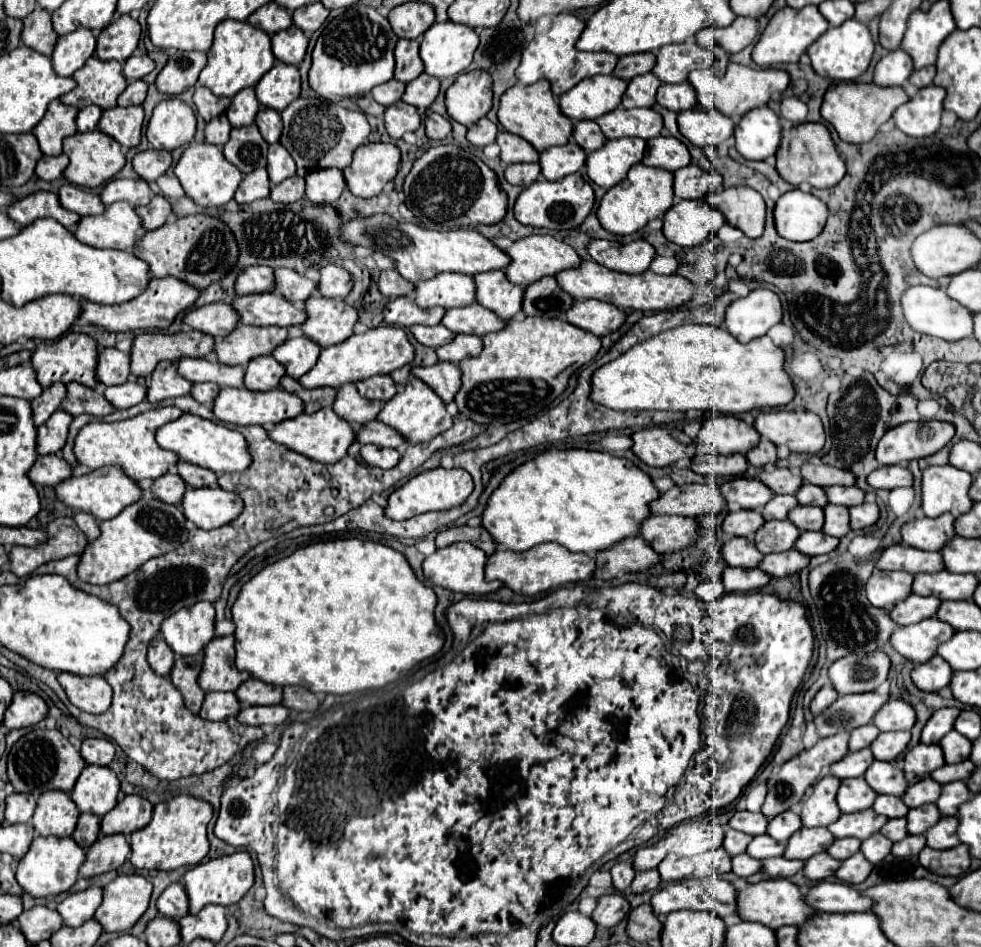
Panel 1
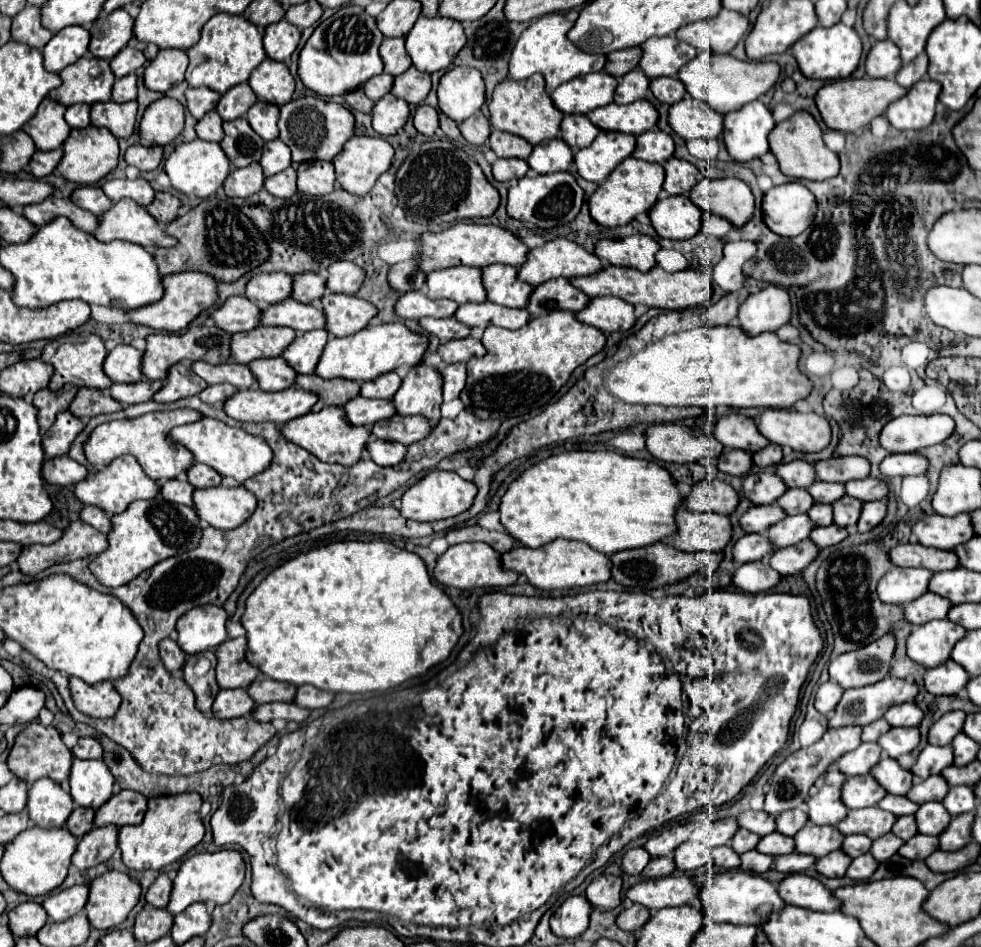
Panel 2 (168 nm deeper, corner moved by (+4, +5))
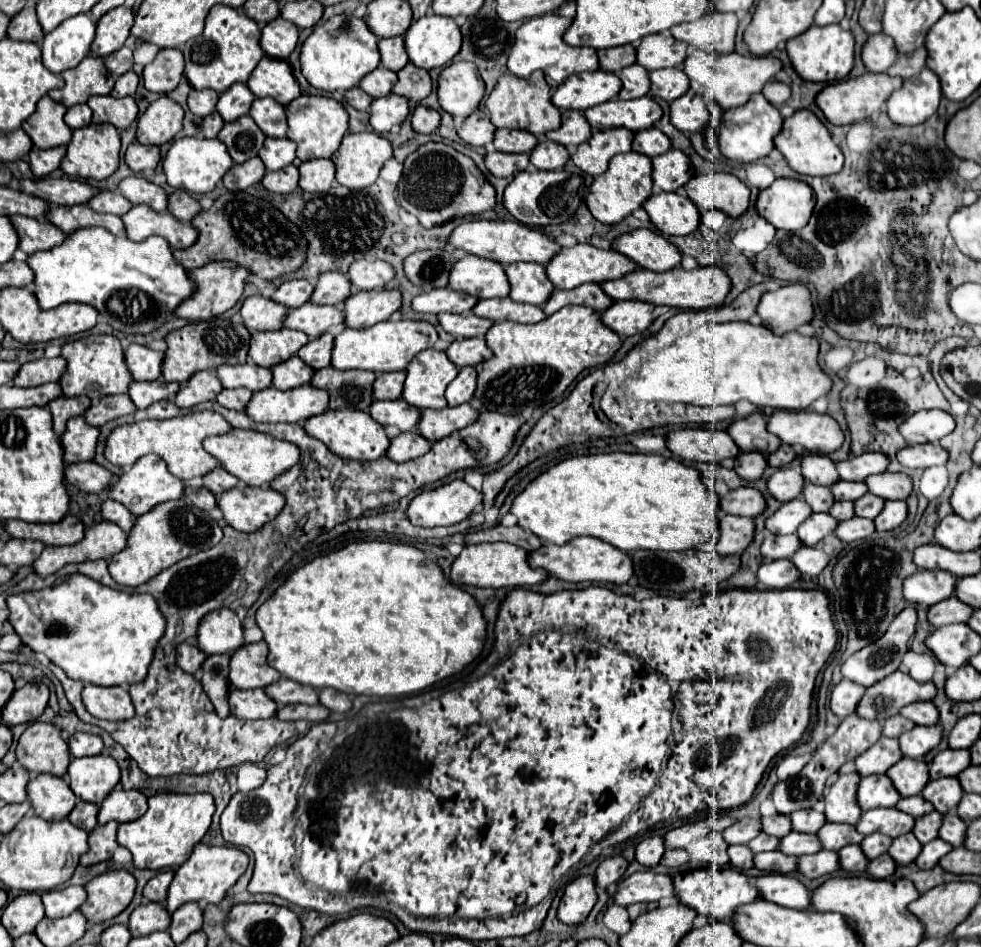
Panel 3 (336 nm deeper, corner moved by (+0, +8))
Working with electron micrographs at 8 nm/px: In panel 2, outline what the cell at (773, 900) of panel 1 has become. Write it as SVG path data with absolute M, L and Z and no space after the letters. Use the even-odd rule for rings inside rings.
M726 870L718 874L706 874L702 880L702 908L704 914L714 922L730 922L730 924L752 924L762 926L768 922L772 912L780 912L786 904L778 894L778 888L758 874L750 874L744 870Z

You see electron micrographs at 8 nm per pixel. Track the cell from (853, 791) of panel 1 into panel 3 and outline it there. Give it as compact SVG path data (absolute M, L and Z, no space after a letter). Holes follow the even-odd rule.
M886 775L862 777L858 785L858 803L862 811L870 811L878 807L896 807L896 801L900 799L902 799L900 793Z

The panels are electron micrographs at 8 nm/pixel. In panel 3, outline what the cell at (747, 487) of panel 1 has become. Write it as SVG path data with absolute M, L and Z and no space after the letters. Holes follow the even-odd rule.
M792 467L778 469L770 479L768 479L768 491L778 499L778 501L792 501L800 497L804 489L804 477L800 471Z

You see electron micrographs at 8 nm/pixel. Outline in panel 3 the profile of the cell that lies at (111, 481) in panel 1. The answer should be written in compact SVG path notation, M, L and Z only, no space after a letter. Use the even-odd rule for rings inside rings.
M144 455L140 457L130 471L122 473L116 483L108 489L108 497L120 501L122 505L126 505L136 517L148 513L152 507L172 501L172 499L180 499L184 495L184 481L180 481L178 477L174 477L172 473L168 473L168 465L164 465L164 461L156 455Z

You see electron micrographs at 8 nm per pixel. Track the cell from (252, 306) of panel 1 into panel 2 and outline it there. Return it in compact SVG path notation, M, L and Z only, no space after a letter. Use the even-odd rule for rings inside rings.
M282 300L278 304L270 304L262 308L260 322L264 326L288 326L294 328L298 334L308 330L324 328L324 314L320 308L310 304L300 304L298 300Z

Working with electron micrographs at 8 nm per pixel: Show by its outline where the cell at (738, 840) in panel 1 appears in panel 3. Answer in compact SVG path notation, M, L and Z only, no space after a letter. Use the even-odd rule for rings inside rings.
M760 833L756 839L752 839L748 843L748 847L754 853L760 853L760 851L776 851L780 847L780 839L772 837L772 835L766 835L766 833Z

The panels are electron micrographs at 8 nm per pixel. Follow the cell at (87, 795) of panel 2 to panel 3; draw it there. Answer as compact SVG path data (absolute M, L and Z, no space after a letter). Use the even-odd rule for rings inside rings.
M94 755L72 759L68 765L68 779L74 795L80 801L100 805L120 781L120 769L110 755Z

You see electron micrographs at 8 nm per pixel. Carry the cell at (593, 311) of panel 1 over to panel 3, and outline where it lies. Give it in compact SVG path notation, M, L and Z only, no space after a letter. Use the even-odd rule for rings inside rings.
M616 301L602 313L602 323L622 337L644 333L654 321L654 305L642 301Z

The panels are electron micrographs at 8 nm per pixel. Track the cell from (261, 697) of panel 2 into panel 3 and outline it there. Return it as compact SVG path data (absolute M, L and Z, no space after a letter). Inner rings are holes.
M282 677L280 681L266 687L266 695L276 701L278 707L292 705L292 703L306 703L306 705L318 705L318 691L306 685L300 685L296 681L290 681Z

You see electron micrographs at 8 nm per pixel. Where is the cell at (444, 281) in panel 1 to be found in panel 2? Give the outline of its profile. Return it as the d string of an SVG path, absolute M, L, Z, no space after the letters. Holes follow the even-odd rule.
M454 266L430 272L426 276L424 292L432 300L450 298L458 304L486 300L486 290L482 286L482 272L480 268L472 266Z

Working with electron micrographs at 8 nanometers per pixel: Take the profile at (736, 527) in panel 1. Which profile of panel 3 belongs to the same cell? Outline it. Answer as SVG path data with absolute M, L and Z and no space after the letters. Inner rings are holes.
M794 499L784 503L772 517L766 521L766 529L774 535L788 535L796 533L802 521L806 521L812 515L812 507L804 499Z

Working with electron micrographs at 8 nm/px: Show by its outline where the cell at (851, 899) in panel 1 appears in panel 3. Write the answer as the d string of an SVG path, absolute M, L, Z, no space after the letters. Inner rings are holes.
M768 873L756 879L756 889L760 889L760 897L772 901L780 907L790 909L808 909L810 907L810 891L794 877L782 873Z

